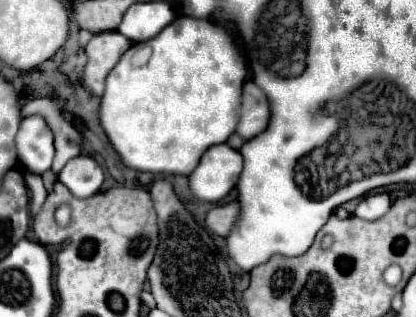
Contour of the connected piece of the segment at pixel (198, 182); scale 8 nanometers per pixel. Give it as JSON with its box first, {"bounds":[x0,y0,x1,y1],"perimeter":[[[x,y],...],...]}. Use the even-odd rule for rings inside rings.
{"bounds":[189,144,241,202],"perimeter":[[[227,144],[211,146],[189,174],[189,192],[203,202],[225,198],[241,174],[241,154]]]}

